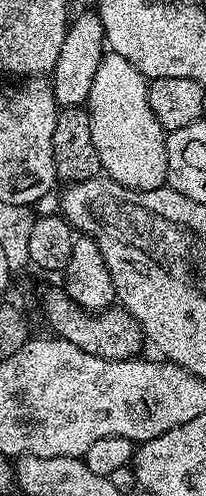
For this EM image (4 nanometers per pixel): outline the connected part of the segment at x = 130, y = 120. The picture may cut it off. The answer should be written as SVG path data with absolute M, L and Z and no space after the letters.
M108 51L98 67L98 75L94 75L94 87L90 87L90 95L86 108L90 115L90 135L94 135L94 147L98 151L100 168L112 180L122 183L127 189L138 191L154 191L165 188L168 180L168 164L166 163L166 131L158 123L154 111L150 111L148 98L149 78L144 77L138 67L126 63L122 55Z

